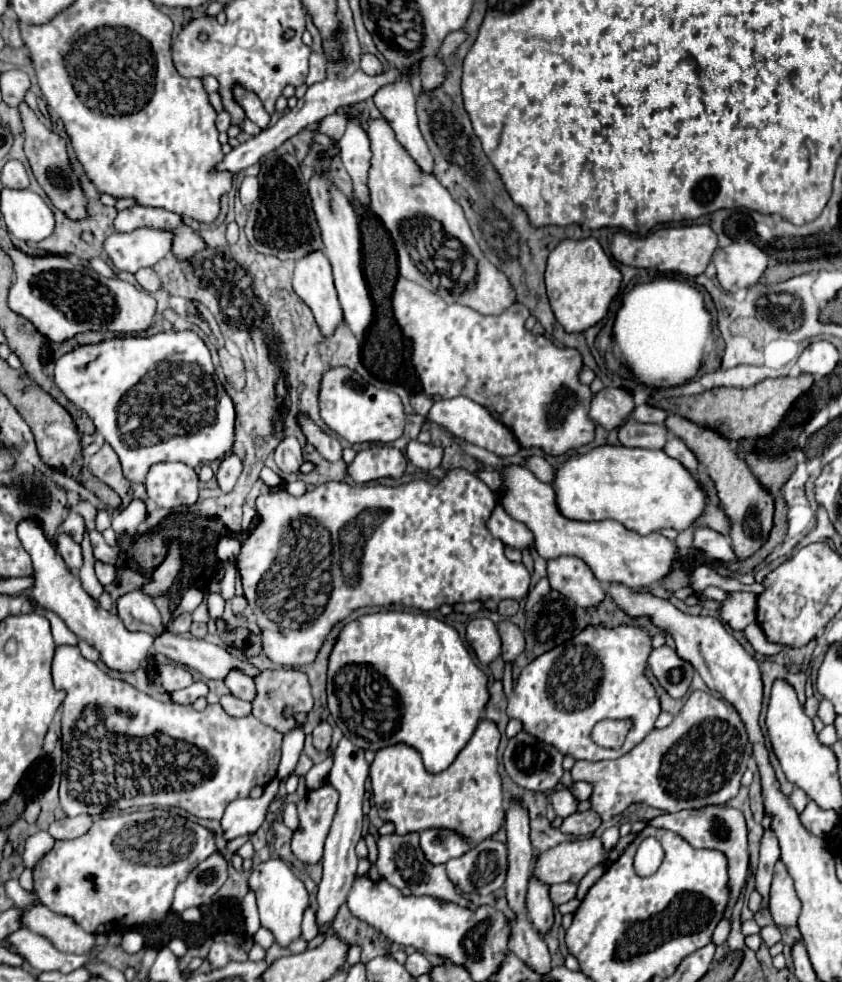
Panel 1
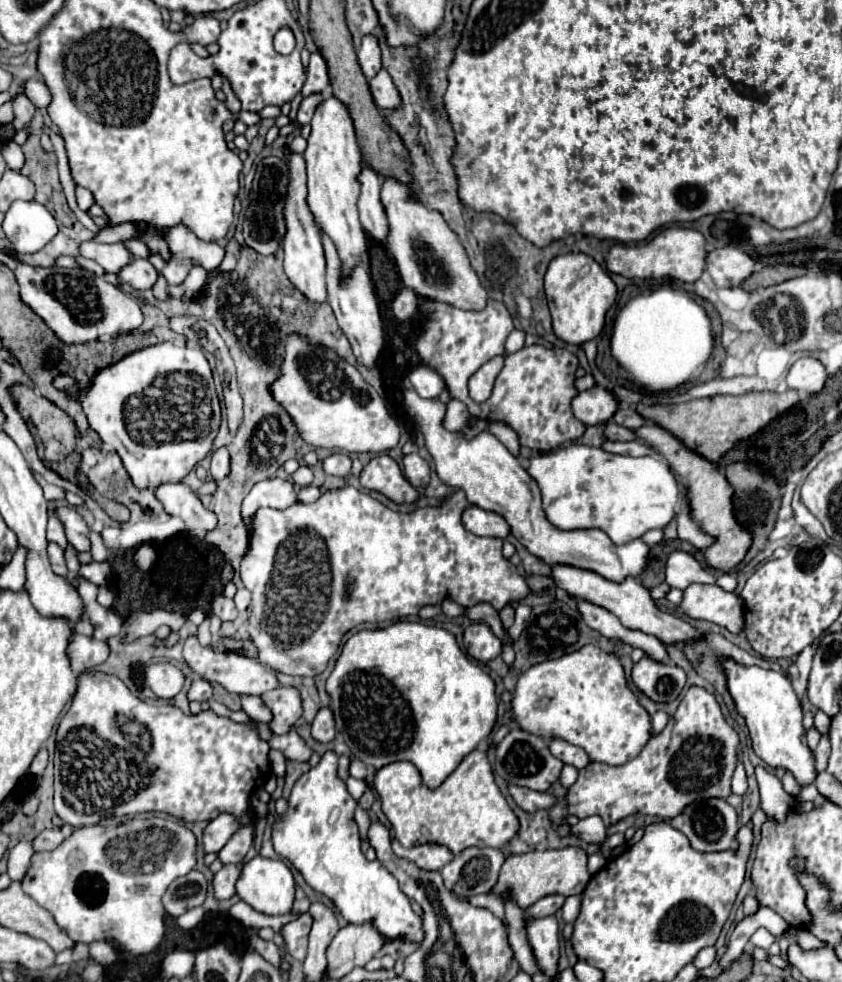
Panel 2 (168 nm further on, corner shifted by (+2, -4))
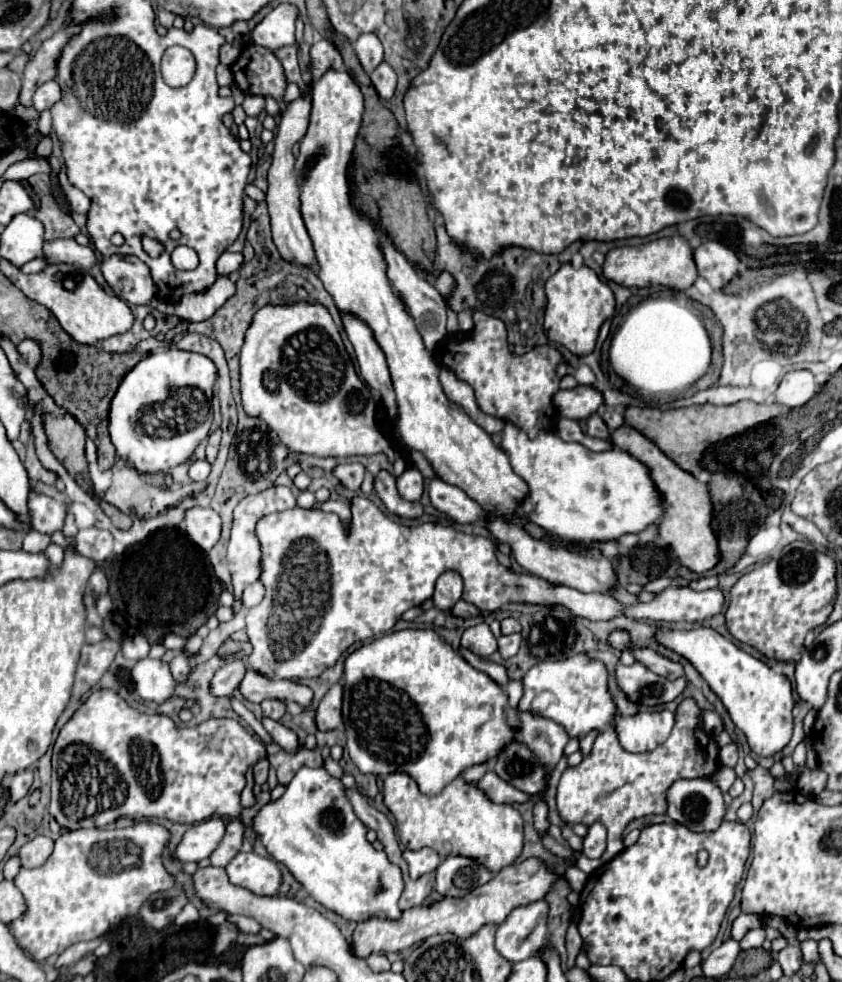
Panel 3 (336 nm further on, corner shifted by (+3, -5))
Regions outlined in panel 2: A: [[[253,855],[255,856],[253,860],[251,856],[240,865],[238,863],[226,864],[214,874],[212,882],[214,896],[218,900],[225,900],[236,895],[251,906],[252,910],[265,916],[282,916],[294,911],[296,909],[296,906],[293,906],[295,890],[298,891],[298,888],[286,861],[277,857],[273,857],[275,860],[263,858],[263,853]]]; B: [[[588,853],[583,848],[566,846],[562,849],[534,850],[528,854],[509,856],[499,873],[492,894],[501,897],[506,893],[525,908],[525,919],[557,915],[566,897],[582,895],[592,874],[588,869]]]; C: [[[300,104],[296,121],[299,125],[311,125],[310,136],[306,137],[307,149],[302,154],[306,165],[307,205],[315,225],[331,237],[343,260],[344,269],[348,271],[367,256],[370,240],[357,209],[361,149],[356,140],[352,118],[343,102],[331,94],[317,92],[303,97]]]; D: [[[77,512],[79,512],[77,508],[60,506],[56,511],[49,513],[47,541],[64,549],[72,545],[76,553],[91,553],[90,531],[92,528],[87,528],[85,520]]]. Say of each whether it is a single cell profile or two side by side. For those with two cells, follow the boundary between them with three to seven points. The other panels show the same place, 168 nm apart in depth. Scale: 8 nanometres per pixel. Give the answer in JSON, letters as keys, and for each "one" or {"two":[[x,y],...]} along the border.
{"A":{"two":[[240,865],[235,882],[236,894]]},"B":{"two":[[566,896],[560,893],[550,893],[537,899],[525,909]]},"C":{"two":[[328,95],[314,111],[310,123]]},"D":{"two":[[54,512],[64,526],[66,540],[70,544]]}}

